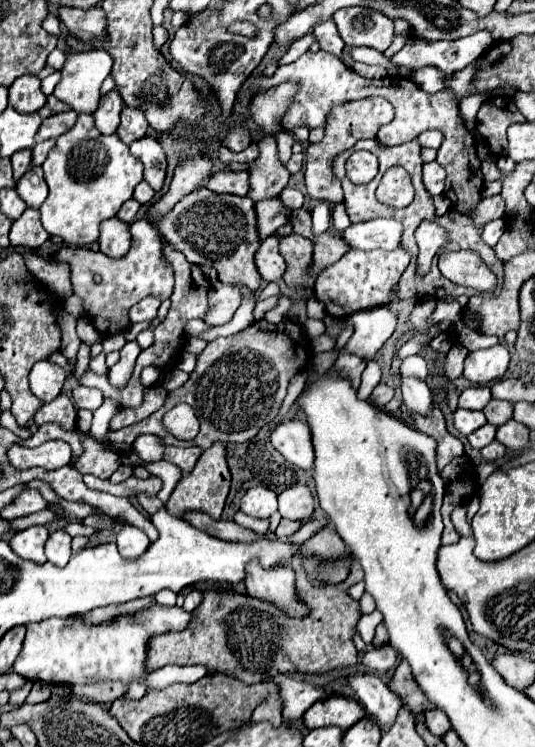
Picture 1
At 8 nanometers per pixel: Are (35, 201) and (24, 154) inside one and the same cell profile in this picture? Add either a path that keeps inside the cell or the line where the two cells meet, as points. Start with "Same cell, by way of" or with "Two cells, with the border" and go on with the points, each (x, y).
Two cells, with the border (16, 182), (19, 181), (19, 179), (21, 179), (21, 177), (23, 177), (23, 175), (27, 171), (29, 171), (29, 169), (32, 166)

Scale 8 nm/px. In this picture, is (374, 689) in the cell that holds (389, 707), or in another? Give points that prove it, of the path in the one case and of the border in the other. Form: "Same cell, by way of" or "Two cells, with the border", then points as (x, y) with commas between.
Same cell, by way of (389, 704)

